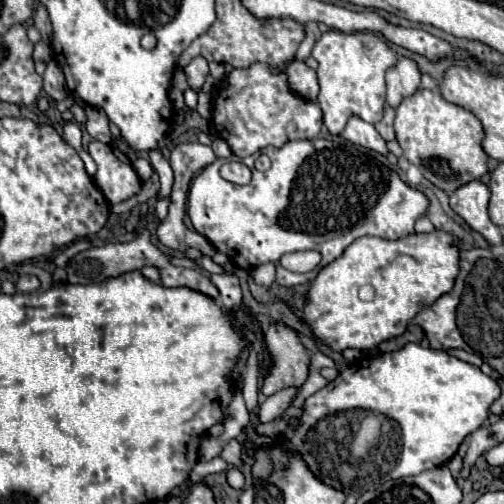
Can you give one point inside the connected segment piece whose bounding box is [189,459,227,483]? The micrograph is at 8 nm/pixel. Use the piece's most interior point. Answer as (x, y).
(201, 469)

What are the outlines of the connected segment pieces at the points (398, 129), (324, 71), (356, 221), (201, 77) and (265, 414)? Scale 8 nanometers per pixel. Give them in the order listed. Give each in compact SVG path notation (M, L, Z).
M419 89L411 97L405 97L395 109L395 135L409 163L445 193L453 193L457 187L487 173L487 155L481 147L481 121L471 111L445 101L439 91Z
M329 29L325 31L315 47L313 47L313 59L319 63L317 77L319 77L319 107L323 109L323 121L329 133L339 135L351 115L359 115L363 121L377 123L383 117L383 105L385 105L385 71L397 63L397 53L387 45L387 41L371 31L361 33L343 33Z
M303 139L303 141L289 141L281 149L267 147L261 153L267 153L271 159L271 167L267 171L257 171L253 167L257 155L241 159L251 171L253 179L245 187L237 187L235 183L225 181L219 175L219 167L223 165L223 159L217 159L215 163L207 165L193 181L189 187L189 219L193 227L205 235L217 251L229 255L229 259L243 267L243 269L253 269L263 263L277 263L285 253L293 251L307 251L307 249L317 249L323 259L317 269L309 273L291 273L277 265L277 283L291 287L291 285L301 285L309 283L317 277L317 273L339 259L343 251L359 237L365 235L375 235L381 239L397 241L415 229L415 221L427 211L429 199L425 193L409 187L395 171L391 171L385 163L379 159L371 157L369 149L363 149L361 145L349 143L349 141L329 141L329 139Z
M193 57L189 61L189 65L185 67L185 75L187 75L187 83L189 87L193 87L195 91L201 89L201 85L205 83L205 77L209 73L209 67L207 67L207 61L203 57Z
M289 387L289 389L283 389L283 391L279 391L279 393L271 395L271 397L267 397L267 399L259 405L259 421L261 421L261 423L269 423L269 421L281 417L281 415L287 411L287 407L291 405L291 401L293 401L295 395L297 395L297 389Z

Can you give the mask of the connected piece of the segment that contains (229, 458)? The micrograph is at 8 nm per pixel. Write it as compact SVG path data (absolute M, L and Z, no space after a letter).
M231 439L231 441L227 443L227 447L221 451L221 457L223 457L227 463L231 463L233 467L241 467L241 465L243 465L241 455L243 455L241 445L239 445L235 439Z

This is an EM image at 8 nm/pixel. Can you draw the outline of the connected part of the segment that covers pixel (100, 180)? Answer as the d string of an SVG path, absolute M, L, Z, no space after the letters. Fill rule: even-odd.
M91 141L89 155L97 163L95 183L109 203L121 203L141 191L141 179L131 161L113 145Z

